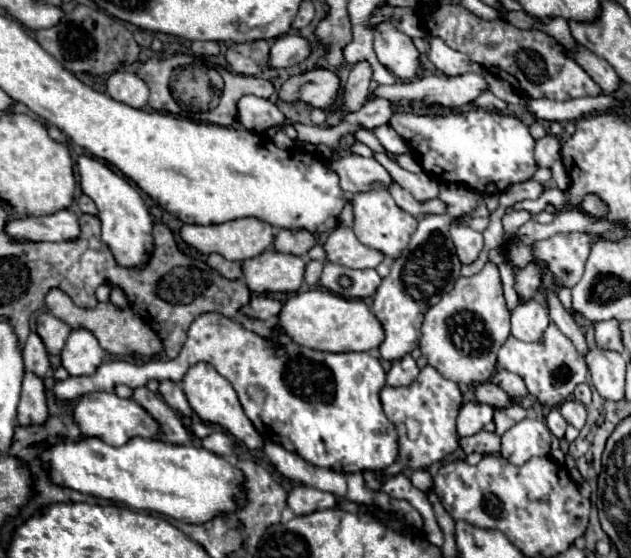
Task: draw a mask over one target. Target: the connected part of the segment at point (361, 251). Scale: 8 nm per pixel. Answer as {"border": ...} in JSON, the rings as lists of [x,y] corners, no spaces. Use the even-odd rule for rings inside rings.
{"border":[[[336,228],[324,242],[326,260],[332,264],[342,264],[348,268],[376,268],[384,256],[358,242],[352,228]]]}

